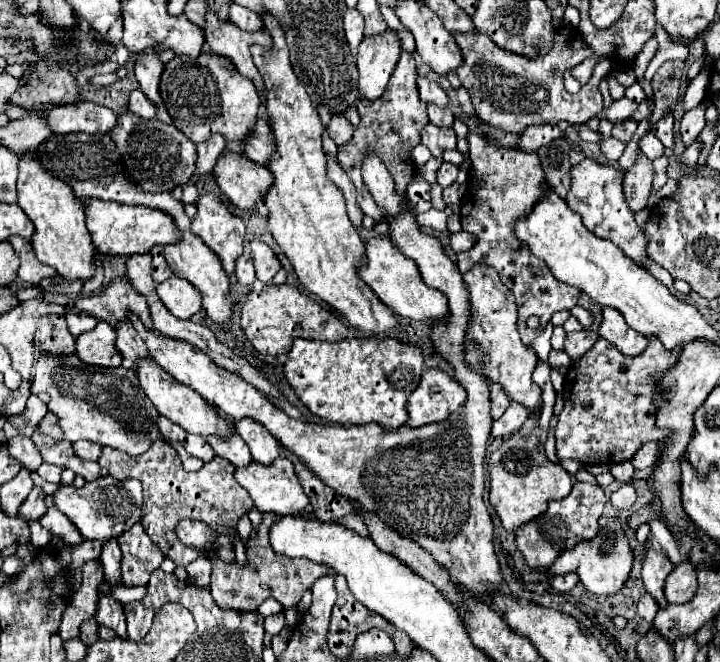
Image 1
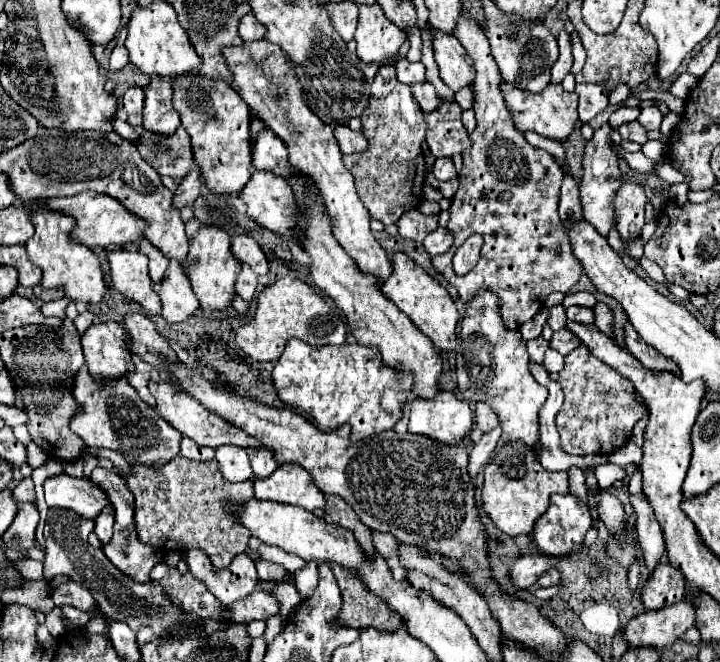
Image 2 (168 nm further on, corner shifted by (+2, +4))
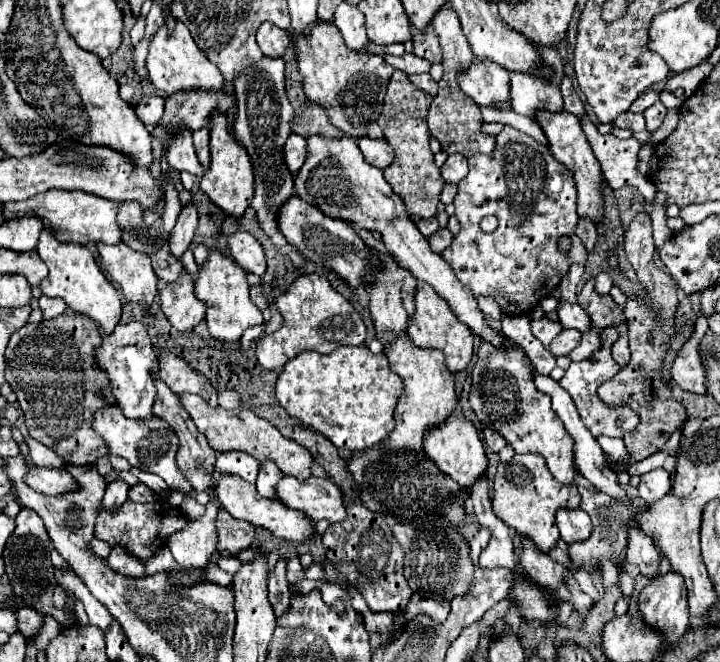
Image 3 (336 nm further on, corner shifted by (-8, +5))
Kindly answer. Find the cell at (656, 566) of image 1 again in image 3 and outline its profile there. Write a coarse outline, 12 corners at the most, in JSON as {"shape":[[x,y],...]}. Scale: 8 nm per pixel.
{"shape":[[658,468],[640,476],[638,494],[648,506],[670,492],[670,474]]}

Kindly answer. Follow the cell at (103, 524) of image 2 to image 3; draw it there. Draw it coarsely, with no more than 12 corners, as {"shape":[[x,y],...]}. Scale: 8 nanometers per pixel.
{"shape":[[124,480],[108,484],[104,510],[116,510],[128,500],[128,484]]}

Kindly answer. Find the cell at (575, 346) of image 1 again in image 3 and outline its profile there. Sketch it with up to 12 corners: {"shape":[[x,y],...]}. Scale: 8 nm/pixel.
{"shape":[[562,330],[550,344],[554,356],[570,354],[582,334]]}

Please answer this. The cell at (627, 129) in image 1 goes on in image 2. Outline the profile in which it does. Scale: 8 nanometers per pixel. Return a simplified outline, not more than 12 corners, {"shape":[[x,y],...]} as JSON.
{"shape":[[620,107],[610,115],[610,125],[636,121],[638,107]]}

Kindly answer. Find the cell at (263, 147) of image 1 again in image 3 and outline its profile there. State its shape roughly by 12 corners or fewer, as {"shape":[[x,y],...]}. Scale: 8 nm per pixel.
{"shape":[[290,134],[284,160],[296,174],[306,160],[306,140]]}

